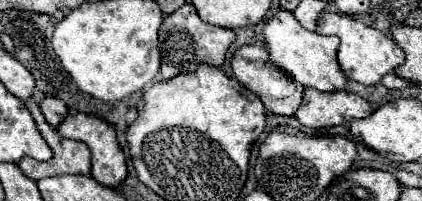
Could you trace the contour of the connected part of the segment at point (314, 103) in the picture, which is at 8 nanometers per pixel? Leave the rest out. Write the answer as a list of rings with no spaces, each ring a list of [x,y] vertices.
[[[306,89],[296,119],[304,127],[322,129],[348,123],[352,119],[364,119],[372,113],[372,105],[348,91],[322,93],[316,89]]]

